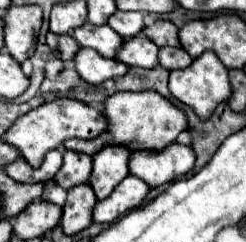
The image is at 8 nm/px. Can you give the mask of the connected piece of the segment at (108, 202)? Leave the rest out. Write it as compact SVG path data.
M128 175L110 197L96 203L94 223L114 223L128 211L140 207L142 201L146 199L148 191L150 191L150 187L140 177Z

